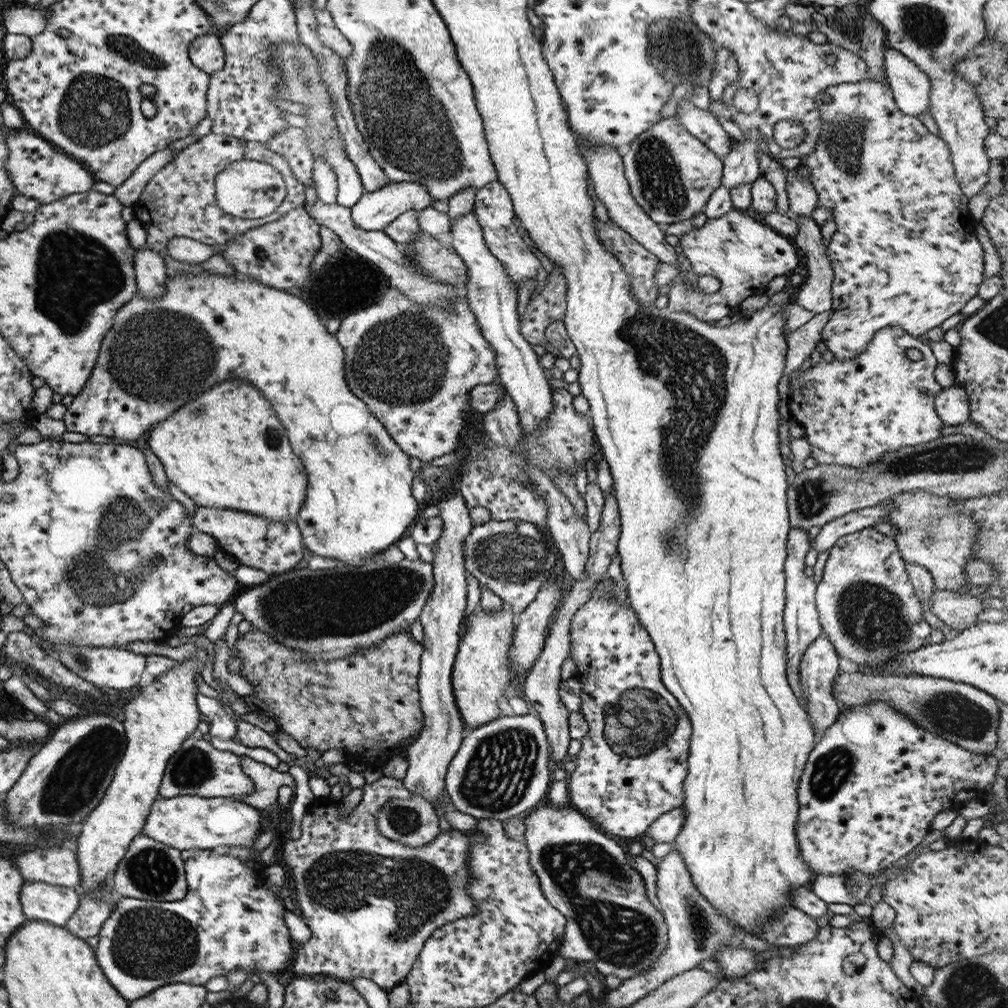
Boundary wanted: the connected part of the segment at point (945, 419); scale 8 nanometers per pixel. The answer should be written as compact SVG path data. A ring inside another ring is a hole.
M955 384L941 389L934 398L934 409L944 426L957 426L969 420L967 393Z

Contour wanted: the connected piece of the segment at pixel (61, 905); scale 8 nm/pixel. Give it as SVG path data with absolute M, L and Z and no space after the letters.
M23 882L19 891L19 902L26 920L43 921L59 927L65 927L69 916L77 910L79 899L80 896L75 889L44 882Z

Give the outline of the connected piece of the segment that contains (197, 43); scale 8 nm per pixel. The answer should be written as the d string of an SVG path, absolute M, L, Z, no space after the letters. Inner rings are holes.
M207 33L194 38L188 46L188 57L193 66L207 74L221 70L224 52L219 36Z

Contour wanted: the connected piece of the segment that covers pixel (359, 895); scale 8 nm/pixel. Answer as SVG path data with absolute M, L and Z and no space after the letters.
M380 777L362 786L361 800L348 814L338 810L340 801L314 797L303 813L299 838L293 840L283 836L284 845L280 842L285 862L283 870L291 880L292 899L297 912L311 931L311 937L305 943L295 944L288 968L291 974L329 975L345 982L362 976L388 993L397 984L403 984L423 943L435 929L478 911L466 889L466 883L470 881L466 862L470 844L484 842L485 835L462 833L455 829L439 830L428 845L415 848L381 836L374 817L378 808L392 798L406 795L402 780Z

